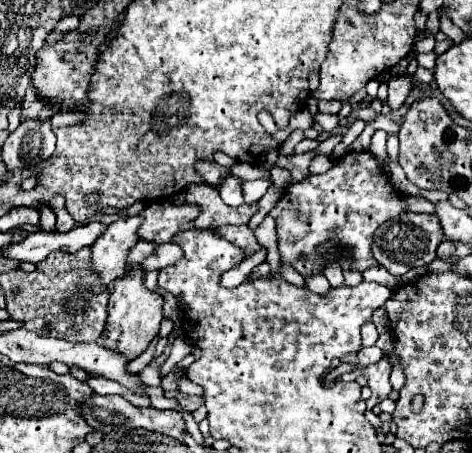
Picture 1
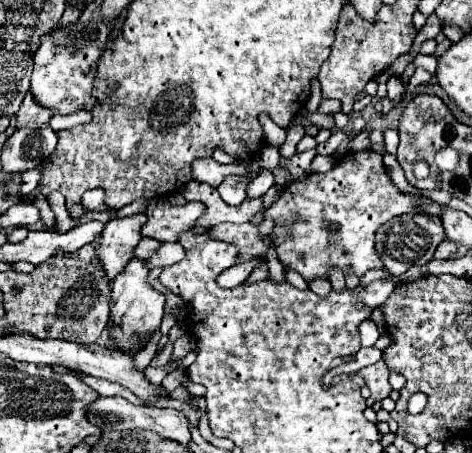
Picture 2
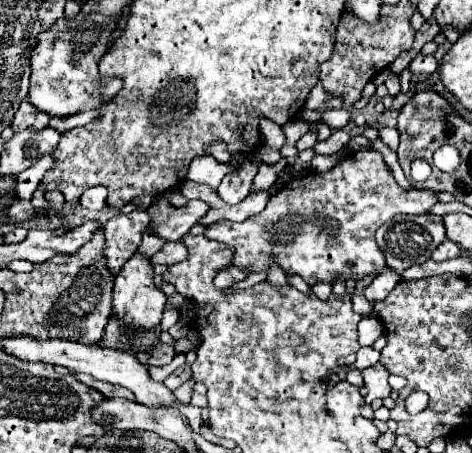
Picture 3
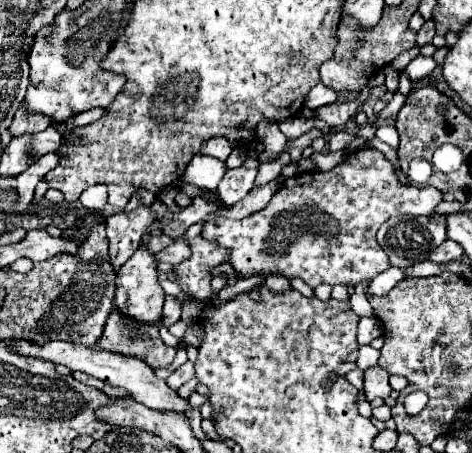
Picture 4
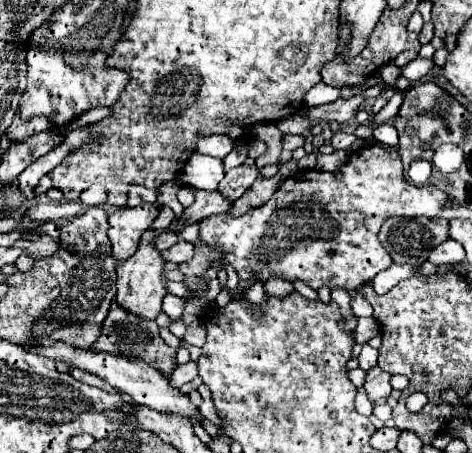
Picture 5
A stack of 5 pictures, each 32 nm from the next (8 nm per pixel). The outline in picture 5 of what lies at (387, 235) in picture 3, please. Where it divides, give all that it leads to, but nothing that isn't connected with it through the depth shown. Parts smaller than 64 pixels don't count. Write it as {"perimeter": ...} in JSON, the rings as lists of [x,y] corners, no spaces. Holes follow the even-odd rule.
{"perimeter":[[[394,216],[380,228],[378,240],[394,264],[418,266],[428,258],[432,248],[448,240],[448,220]]]}

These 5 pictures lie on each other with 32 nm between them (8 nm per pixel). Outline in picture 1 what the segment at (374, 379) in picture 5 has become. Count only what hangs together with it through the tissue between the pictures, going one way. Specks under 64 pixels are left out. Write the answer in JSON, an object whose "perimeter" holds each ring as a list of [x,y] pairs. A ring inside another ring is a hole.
{"perimeter":[[[384,356],[376,364],[370,364],[366,368],[357,369],[350,373],[344,373],[341,375],[341,379],[349,382],[349,375],[364,374],[368,378],[368,386],[372,390],[372,396],[366,400],[366,404],[368,404],[368,410],[372,410],[392,390],[392,386],[390,386],[390,372],[392,372],[392,364],[390,364],[388,356]]]}

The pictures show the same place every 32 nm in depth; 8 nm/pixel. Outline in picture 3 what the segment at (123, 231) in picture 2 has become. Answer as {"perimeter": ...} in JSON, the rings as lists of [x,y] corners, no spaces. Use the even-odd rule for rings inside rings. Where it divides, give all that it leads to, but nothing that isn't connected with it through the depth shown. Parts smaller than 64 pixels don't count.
{"perimeter":[[[146,210],[118,214],[104,224],[104,238],[106,238],[104,258],[106,258],[106,268],[110,270],[112,276],[116,276],[124,266],[124,262],[134,256],[146,226],[148,226]]]}

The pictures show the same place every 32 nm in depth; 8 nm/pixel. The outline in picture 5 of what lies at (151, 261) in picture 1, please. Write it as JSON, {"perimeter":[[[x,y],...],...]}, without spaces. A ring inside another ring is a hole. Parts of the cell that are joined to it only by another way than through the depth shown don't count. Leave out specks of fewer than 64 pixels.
{"perimeter":[[[178,240],[174,246],[170,246],[168,250],[160,252],[160,254],[162,254],[162,258],[164,258],[166,262],[182,264],[184,260],[190,260],[190,258],[194,256],[194,248],[192,248],[192,244],[186,242],[186,240]]]}

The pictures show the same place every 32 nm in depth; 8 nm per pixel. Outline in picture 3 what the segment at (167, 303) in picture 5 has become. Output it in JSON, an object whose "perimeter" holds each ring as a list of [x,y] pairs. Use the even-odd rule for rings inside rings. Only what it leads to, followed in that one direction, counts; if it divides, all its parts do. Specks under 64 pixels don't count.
{"perimeter":[[[168,306],[166,310],[164,310],[164,318],[162,318],[162,322],[160,322],[160,328],[166,332],[170,326],[174,326],[176,322],[178,322],[178,310],[174,308],[174,306]]]}

